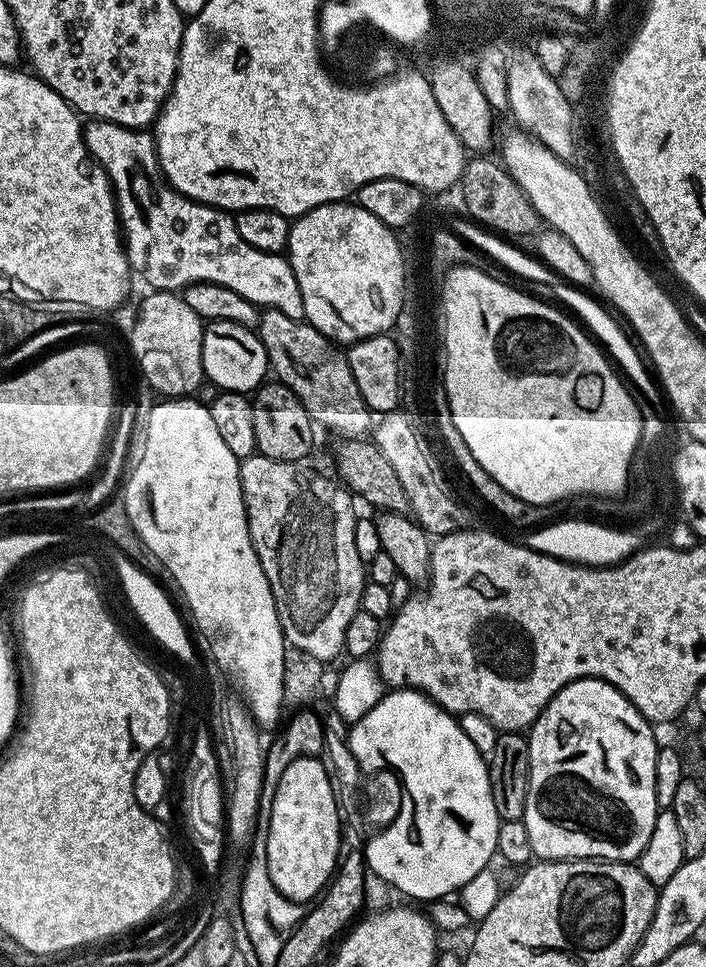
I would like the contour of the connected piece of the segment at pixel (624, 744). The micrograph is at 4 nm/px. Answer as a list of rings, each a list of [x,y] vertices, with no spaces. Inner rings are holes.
[[[589,678],[570,682],[542,709],[540,717],[533,722],[526,736],[530,758],[530,778],[523,822],[530,834],[533,857],[540,860],[594,860],[599,858],[617,862],[639,861],[642,850],[646,850],[646,842],[650,842],[650,834],[654,834],[654,822],[658,811],[654,790],[654,762],[658,741],[652,731],[654,728],[650,721],[613,684],[608,684],[605,680]]]

